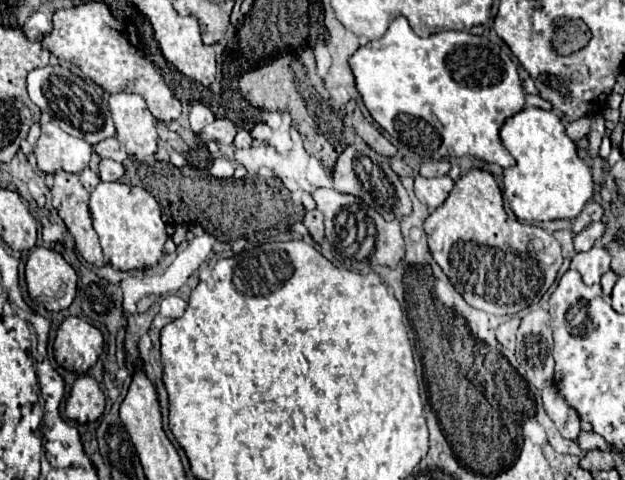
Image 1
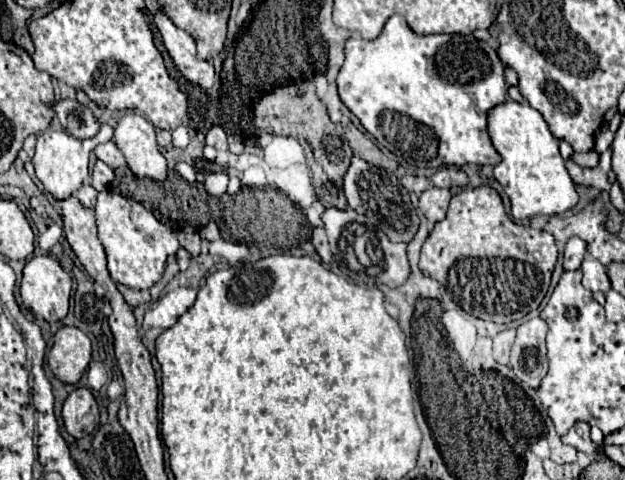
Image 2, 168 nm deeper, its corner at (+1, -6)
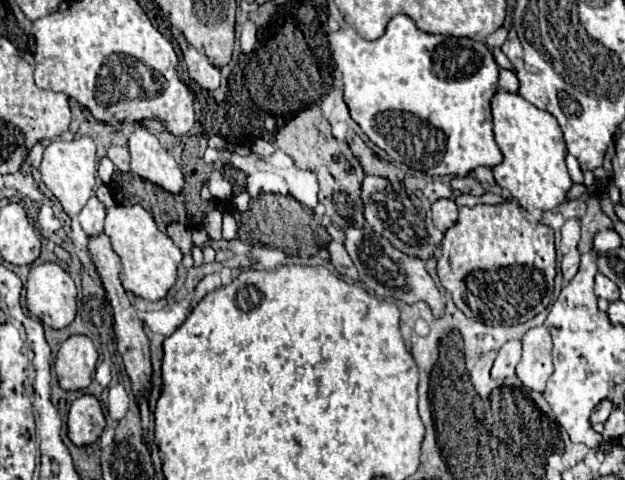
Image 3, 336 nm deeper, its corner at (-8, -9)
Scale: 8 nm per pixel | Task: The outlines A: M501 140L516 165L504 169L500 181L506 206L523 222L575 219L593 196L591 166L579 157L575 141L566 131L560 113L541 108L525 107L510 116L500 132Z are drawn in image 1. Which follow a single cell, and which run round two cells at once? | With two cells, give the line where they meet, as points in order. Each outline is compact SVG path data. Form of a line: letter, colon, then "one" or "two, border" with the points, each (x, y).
A: one

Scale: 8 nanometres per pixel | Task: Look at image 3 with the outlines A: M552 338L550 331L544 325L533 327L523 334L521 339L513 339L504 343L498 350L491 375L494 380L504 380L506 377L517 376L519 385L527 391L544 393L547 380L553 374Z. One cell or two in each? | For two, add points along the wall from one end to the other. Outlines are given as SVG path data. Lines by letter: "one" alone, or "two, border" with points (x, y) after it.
A: two, border (521, 339), (521, 356), (515, 368), (516, 374)

